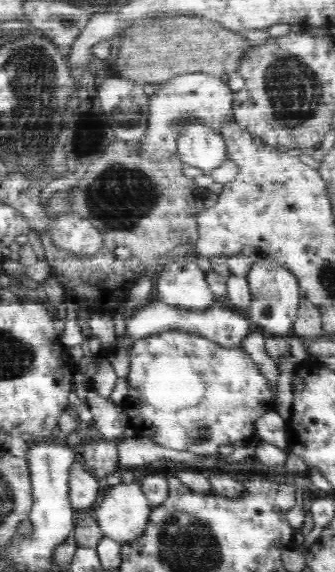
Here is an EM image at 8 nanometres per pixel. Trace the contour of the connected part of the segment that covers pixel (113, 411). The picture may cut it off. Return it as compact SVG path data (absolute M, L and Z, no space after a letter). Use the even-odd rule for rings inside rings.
M88 389L87 405L93 414L100 440L117 440L123 432L127 419L122 405L117 405L110 398L98 395L93 389Z

